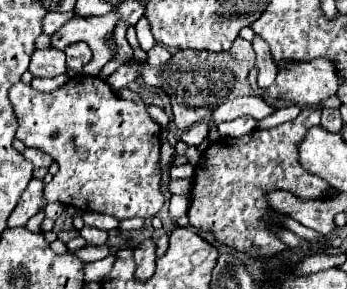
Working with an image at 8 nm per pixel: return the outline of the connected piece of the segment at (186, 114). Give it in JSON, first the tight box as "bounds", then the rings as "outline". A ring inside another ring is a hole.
{"bounds":[142,37,256,129],"outline":[[[238,37],[230,51],[210,53],[210,51],[174,51],[172,59],[164,69],[144,67],[142,77],[146,85],[160,87],[172,101],[174,123],[180,129],[190,127],[192,123],[206,119],[212,109],[224,103],[224,99],[236,99],[238,95],[256,95],[248,85],[248,71],[252,69],[252,43]]]}

